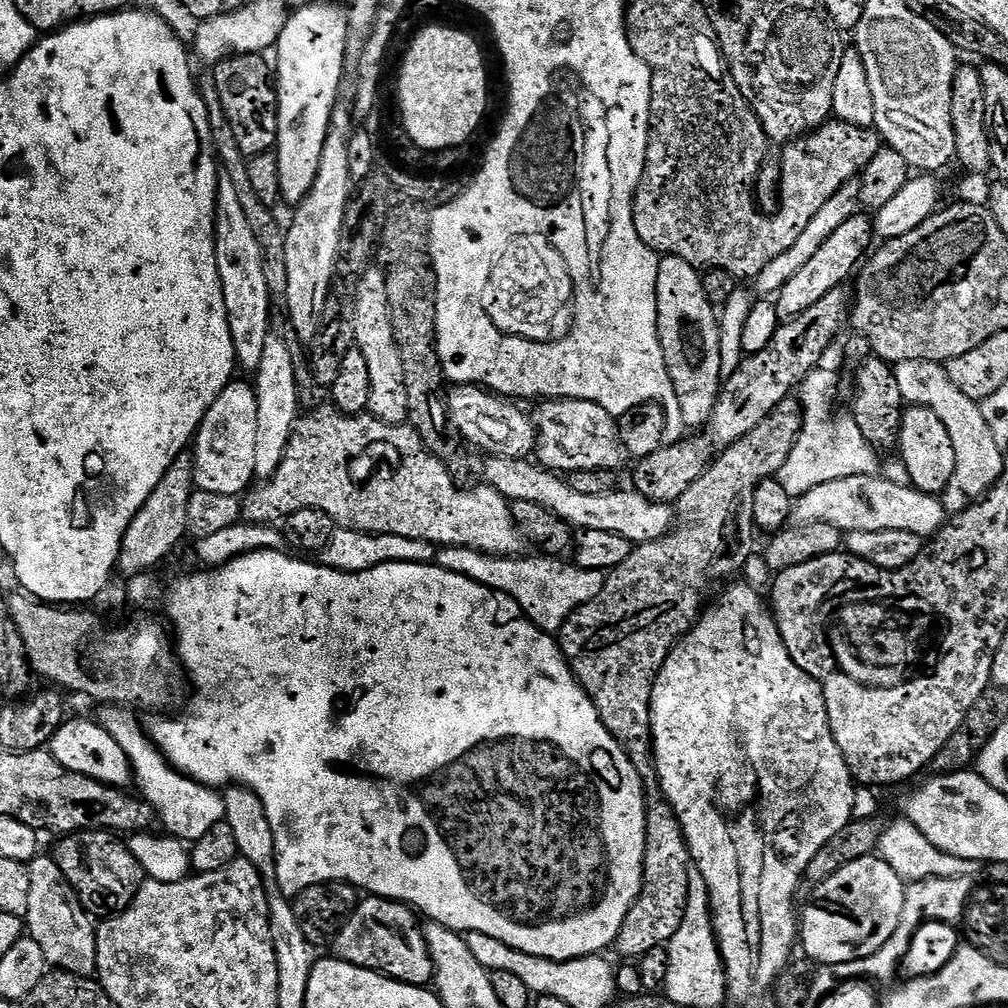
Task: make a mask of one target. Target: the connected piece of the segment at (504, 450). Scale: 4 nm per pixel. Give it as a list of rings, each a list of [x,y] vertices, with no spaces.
[[[458,384],[447,393],[446,403],[452,427],[457,428],[461,437],[492,456],[505,456],[508,460],[523,460],[535,453],[538,443],[538,428],[523,412],[519,403],[495,395],[487,388],[475,384]]]

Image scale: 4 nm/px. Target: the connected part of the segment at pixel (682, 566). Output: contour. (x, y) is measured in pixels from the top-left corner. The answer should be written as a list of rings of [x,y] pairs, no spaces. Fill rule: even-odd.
[[[789,398],[784,400],[777,406],[772,413],[763,420],[758,427],[750,430],[750,434],[746,434],[746,438],[742,438],[738,442],[734,442],[734,446],[730,446],[720,456],[715,457],[713,463],[709,464],[708,469],[704,471],[704,476],[698,478],[698,482],[694,482],[694,486],[690,486],[690,490],[686,490],[686,494],[682,494],[682,498],[677,500],[674,508],[677,513],[680,512],[684,516],[688,516],[688,520],[692,524],[684,524],[677,527],[675,530],[668,533],[660,540],[651,540],[645,544],[638,544],[633,547],[630,558],[626,558],[626,562],[622,562],[622,566],[612,569],[607,573],[602,590],[590,602],[581,604],[568,616],[567,622],[559,630],[558,643],[560,651],[563,652],[565,660],[572,668],[573,674],[576,676],[577,682],[584,688],[586,694],[591,698],[594,706],[600,711],[602,722],[606,726],[606,730],[610,730],[610,734],[617,740],[618,743],[624,748],[628,756],[634,762],[634,766],[639,770],[640,777],[646,789],[646,803],[648,809],[646,810],[646,854],[644,855],[644,881],[640,887],[640,896],[632,904],[632,908],[628,911],[626,922],[622,926],[622,930],[618,934],[614,945],[614,952],[618,955],[624,956],[625,961],[636,962],[639,961],[641,956],[645,956],[650,950],[655,948],[663,948],[667,945],[668,941],[674,938],[674,934],[678,934],[678,926],[682,926],[682,918],[686,914],[686,898],[690,894],[690,874],[692,873],[693,863],[692,856],[688,852],[688,843],[684,837],[682,826],[678,822],[678,818],[674,814],[674,810],[668,805],[668,799],[664,797],[664,792],[660,789],[660,779],[656,773],[656,757],[652,755],[652,723],[650,722],[650,702],[652,701],[652,687],[658,678],[658,674],[662,670],[662,666],[666,662],[668,653],[676,647],[681,636],[692,630],[696,625],[697,620],[700,619],[700,613],[706,608],[704,599],[708,596],[708,583],[711,580],[720,580],[723,576],[732,576],[735,574],[743,573],[746,562],[751,556],[754,555],[754,548],[752,548],[752,532],[754,528],[751,523],[745,522],[741,528],[736,528],[740,524],[740,507],[751,506],[754,502],[754,490],[759,486],[761,480],[771,480],[779,473],[780,468],[784,465],[786,454],[791,453],[792,449],[796,447],[796,440],[800,437],[802,431],[802,423],[800,424],[800,408],[795,404],[795,399]]]

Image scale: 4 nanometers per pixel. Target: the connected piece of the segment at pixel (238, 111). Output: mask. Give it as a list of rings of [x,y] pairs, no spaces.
[[[263,55],[232,56],[214,68],[222,108],[245,158],[273,151],[280,138],[280,97],[276,94],[273,69],[264,59]]]

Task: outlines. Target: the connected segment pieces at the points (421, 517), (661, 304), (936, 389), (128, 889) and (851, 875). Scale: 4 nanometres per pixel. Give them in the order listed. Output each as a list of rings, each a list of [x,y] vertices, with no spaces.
[[[335,406],[328,408],[316,408],[312,413],[301,415],[296,421],[296,426],[292,434],[292,440],[286,446],[286,454],[274,470],[274,474],[263,481],[260,492],[253,491],[245,495],[242,500],[242,516],[249,524],[271,525],[273,522],[282,522],[290,514],[298,510],[322,510],[330,514],[337,528],[348,528],[352,532],[366,532],[374,535],[397,535],[401,538],[420,539],[428,543],[439,546],[440,548],[469,548],[475,552],[484,552],[487,556],[503,556],[505,558],[516,558],[521,555],[520,552],[526,548],[526,541],[521,536],[518,526],[512,517],[512,506],[508,499],[498,490],[487,486],[481,488],[468,488],[463,492],[463,487],[458,486],[458,481],[448,473],[447,466],[434,454],[426,450],[422,438],[413,430],[412,425],[405,422],[402,424],[387,424],[382,422],[371,414],[361,414],[359,416],[347,416],[340,412]]]
[[[677,256],[661,259],[656,279],[658,302],[658,338],[666,358],[670,382],[678,394],[684,424],[707,424],[716,404],[720,403],[722,361],[720,316],[706,298],[704,277],[690,262]]]
[[[911,360],[895,365],[895,369],[898,378],[898,390],[902,390],[905,405],[929,408],[934,410],[934,414],[938,414],[938,418],[942,418],[942,426],[946,426],[946,430],[950,434],[950,443],[954,445],[955,487],[960,487],[966,495],[972,496],[968,498],[983,497],[989,488],[996,485],[1000,475],[1005,472],[1004,457],[1006,457],[1006,452],[999,449],[997,443],[994,442],[994,437],[990,434],[990,429],[986,426],[986,421],[982,416],[980,404],[975,400],[966,398],[966,394],[962,394],[962,390],[958,390],[958,386],[954,386],[954,382],[950,382],[950,374],[943,363],[934,360]]]
[[[74,832],[59,837],[54,859],[64,875],[64,882],[74,891],[85,909],[96,908],[100,918],[116,916],[128,909],[146,879],[138,858],[130,854],[127,843],[111,832]]]
[[[879,855],[858,858],[826,882],[815,885],[812,901],[802,908],[798,936],[804,952],[820,966],[867,960],[898,930],[904,905],[905,881]]]

